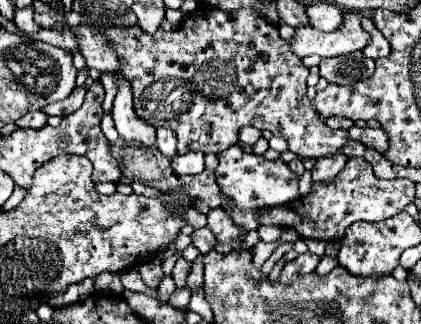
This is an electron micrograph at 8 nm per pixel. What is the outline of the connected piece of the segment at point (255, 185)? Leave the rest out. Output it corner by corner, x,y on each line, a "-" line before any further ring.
232,145
218,155
216,181
220,193
230,197
238,209
256,209
260,205
284,205
300,197
298,193
298,177
288,169
282,159
266,161
262,155
244,153
240,145

